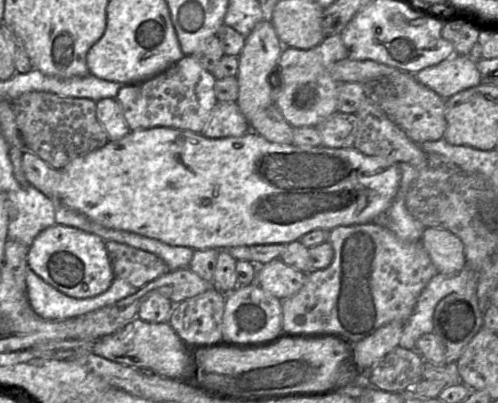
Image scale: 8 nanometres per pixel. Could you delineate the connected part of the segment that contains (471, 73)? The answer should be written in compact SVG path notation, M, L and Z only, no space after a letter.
M454 54L439 64L425 68L414 75L419 83L430 88L443 99L448 99L460 91L481 84L481 73L477 69L477 61L468 56Z

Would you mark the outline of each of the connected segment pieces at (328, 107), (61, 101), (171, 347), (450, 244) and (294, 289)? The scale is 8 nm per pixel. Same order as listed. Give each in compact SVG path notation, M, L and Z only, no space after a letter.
M340 34L326 36L321 43L310 49L283 48L277 70L270 75L270 83L274 89L274 104L293 128L315 127L337 112L338 83L330 75L330 65L346 58L348 49Z
M31 91L13 102L15 121L25 150L61 170L72 160L106 145L108 136L97 120L96 102L88 98L64 97L45 91Z
M136 317L122 329L96 340L92 352L128 367L180 380L188 367L186 347L168 323L148 323Z
M426 227L420 243L429 254L438 273L456 275L466 265L464 245L452 232L435 227Z
M277 258L258 265L256 282L266 292L284 300L297 293L306 281L306 274Z

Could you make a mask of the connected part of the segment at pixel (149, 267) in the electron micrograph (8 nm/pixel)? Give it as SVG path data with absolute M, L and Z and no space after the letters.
M105 241L115 278L136 289L169 272L165 262L158 256L115 241Z

